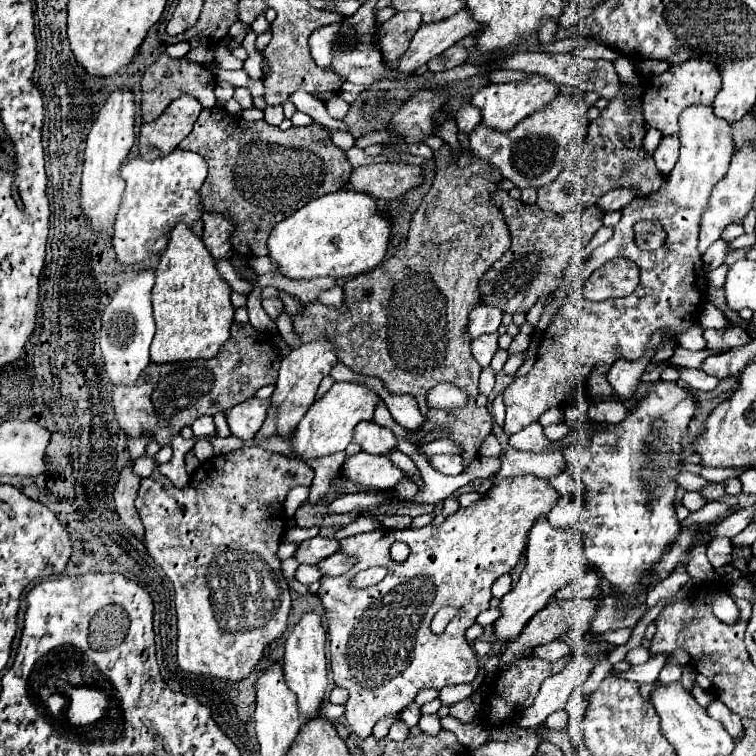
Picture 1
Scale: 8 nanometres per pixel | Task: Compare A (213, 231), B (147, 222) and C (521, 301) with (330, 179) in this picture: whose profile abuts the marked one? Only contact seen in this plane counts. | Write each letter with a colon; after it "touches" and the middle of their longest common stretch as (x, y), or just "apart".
A: touches (230, 223)
B: touches (206, 175)
C: apart

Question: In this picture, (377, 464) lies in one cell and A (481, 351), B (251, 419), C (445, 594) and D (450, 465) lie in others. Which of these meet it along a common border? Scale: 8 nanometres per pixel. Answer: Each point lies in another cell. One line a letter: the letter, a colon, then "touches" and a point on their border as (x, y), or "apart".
A: apart
B: apart
C: apart
D: apart

